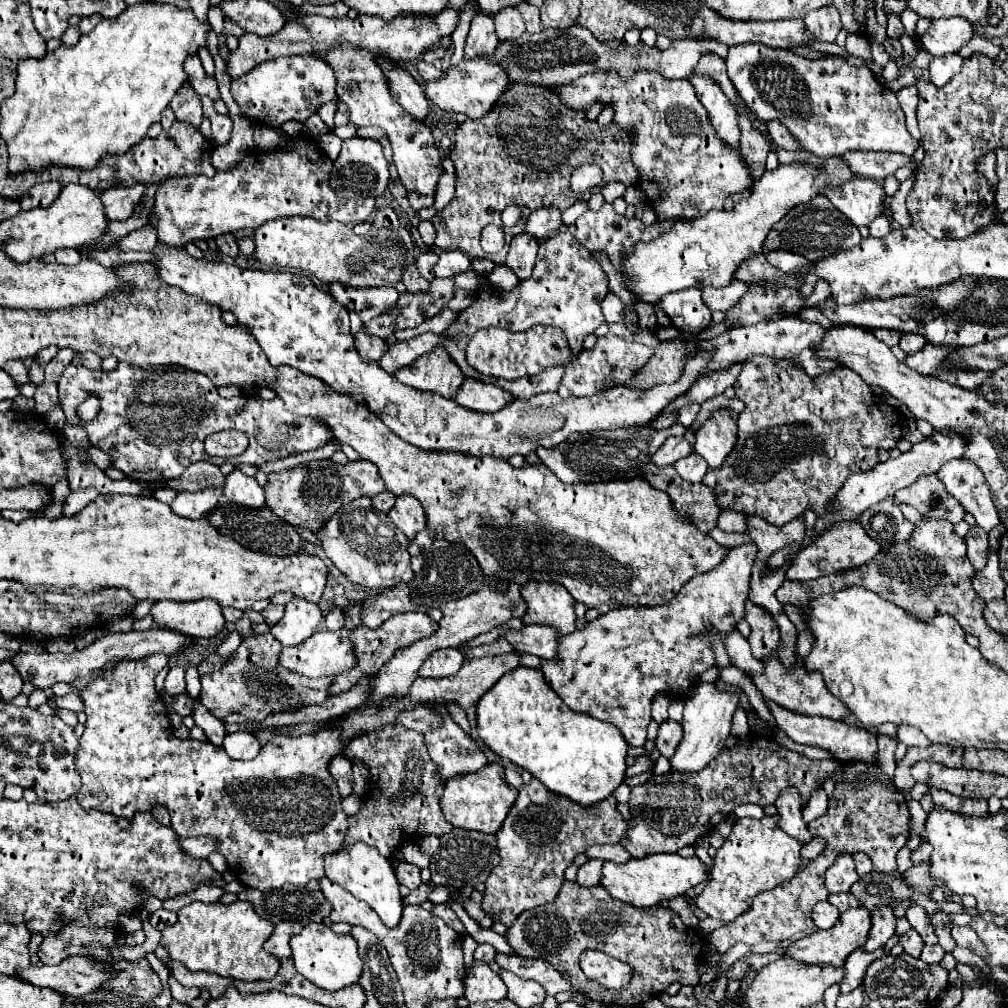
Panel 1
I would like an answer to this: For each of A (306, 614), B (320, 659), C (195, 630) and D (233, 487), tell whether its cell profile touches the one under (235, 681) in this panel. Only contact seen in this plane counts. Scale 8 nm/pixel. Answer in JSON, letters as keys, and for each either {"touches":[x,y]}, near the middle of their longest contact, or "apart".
{"A":{"touches":[276,638]},"B":{"touches":[296,672]},"C":"apart","D":"apart"}

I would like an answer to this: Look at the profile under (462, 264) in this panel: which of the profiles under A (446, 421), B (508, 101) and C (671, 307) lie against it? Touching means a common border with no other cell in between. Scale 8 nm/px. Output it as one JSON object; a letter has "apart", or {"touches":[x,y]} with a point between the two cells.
{"A":"apart","B":{"touches":[460,251]},"C":"apart"}

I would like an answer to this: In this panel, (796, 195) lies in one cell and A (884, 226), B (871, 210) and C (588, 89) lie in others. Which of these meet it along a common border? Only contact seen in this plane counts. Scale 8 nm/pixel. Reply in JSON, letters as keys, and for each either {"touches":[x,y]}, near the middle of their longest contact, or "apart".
{"A":"apart","B":{"touches":[836,185]},"C":{"touches":[700,214]}}

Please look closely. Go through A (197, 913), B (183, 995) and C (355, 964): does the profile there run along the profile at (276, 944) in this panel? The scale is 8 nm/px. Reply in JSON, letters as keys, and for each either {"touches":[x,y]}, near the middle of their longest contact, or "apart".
{"A":{"touches":[265,949]},"B":"apart","C":{"touches":[290,940]}}

